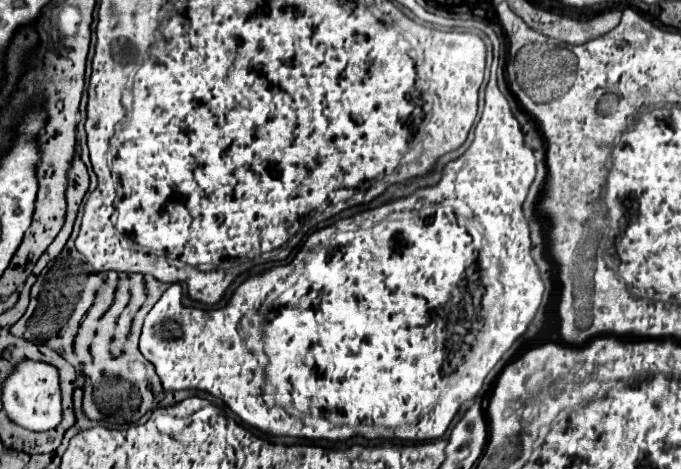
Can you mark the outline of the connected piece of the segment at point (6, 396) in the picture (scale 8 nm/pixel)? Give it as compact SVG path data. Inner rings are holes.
M22 360L12 376L4 382L4 394L2 394L4 410L8 412L8 418L22 428L34 430L34 432L46 432L56 428L62 422L62 402L60 402L60 388L58 388L58 372L46 362L32 362Z

